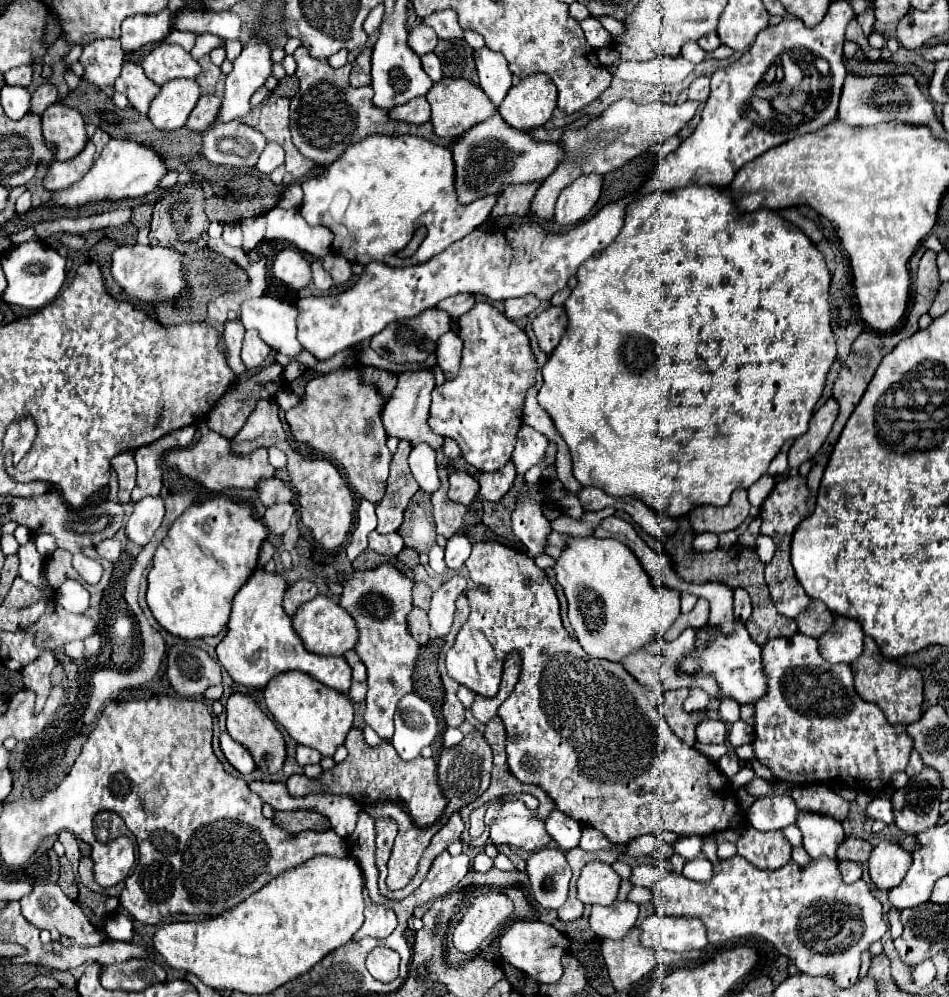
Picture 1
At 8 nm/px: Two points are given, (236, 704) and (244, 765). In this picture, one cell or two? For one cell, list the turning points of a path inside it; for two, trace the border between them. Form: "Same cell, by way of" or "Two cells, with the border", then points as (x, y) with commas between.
Two cells, with the border (227, 732), (237, 743), (241, 743), (241, 745), (249, 748), (257, 764), (256, 770)

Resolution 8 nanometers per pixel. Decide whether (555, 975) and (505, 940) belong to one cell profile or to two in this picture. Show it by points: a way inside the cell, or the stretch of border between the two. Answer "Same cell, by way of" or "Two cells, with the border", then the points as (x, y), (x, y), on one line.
Same cell, by way of (556, 974), (537, 964), (530, 951)

